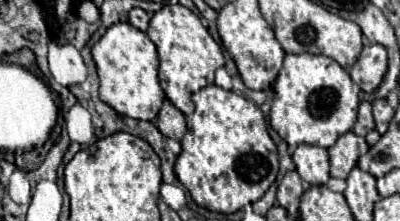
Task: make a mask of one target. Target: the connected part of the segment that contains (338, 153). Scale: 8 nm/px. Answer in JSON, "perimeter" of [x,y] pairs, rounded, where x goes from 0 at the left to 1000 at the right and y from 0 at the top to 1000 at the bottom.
{"perimeter":[[[885,597],[855,606],[830,670],[820,670],[825,697],[825,796],[830,805],[865,805],[875,769],[890,751],[895,715],[920,688],[920,652],[905,615],[890,615]]]}

